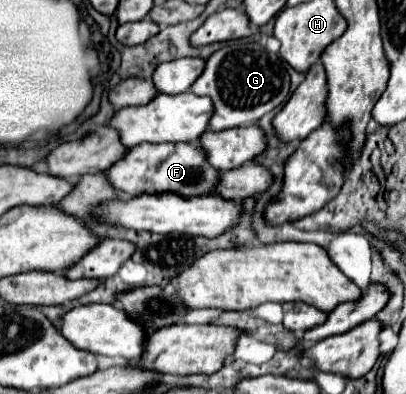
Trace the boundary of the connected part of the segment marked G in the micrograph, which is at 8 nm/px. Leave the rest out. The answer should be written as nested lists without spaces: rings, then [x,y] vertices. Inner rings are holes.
[[[236,41],[228,43],[206,59],[202,75],[192,83],[194,95],[208,95],[214,103],[214,115],[208,123],[210,131],[222,131],[240,125],[254,125],[262,115],[276,109],[290,91],[290,77],[286,63],[270,53],[260,43]]]

